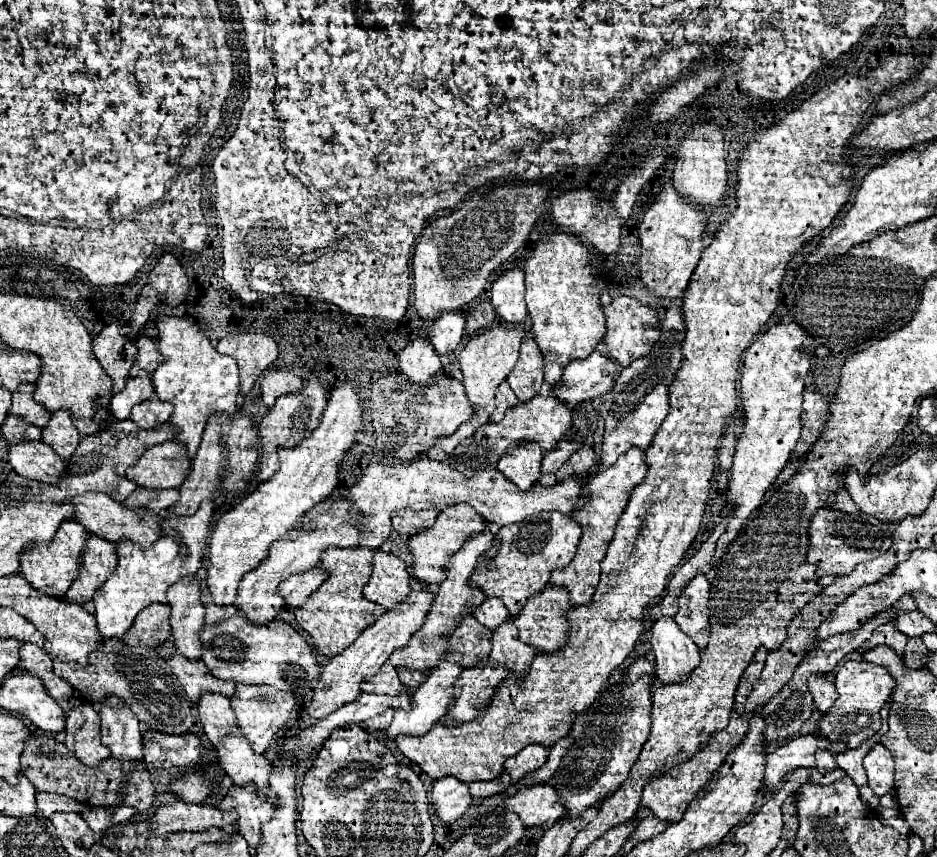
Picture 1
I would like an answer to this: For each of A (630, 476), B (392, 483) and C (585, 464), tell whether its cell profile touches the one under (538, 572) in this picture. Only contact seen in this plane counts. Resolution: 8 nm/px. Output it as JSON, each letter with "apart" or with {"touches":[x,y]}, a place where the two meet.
{"A":{"touches":[576,547]},"B":{"touches":[536,514]},"C":"apart"}

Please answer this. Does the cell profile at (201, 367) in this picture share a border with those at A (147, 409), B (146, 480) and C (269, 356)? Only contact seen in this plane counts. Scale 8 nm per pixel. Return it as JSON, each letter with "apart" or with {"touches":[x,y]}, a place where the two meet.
{"A":{"touches":[169,403]},"B":{"touches":[185,447]},"C":{"touches":[224,353]}}

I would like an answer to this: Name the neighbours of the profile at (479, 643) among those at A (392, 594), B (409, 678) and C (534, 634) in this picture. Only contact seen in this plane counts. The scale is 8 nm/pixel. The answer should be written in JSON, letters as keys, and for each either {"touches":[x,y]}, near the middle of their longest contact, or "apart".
{"A":"apart","B":"apart","C":"apart"}

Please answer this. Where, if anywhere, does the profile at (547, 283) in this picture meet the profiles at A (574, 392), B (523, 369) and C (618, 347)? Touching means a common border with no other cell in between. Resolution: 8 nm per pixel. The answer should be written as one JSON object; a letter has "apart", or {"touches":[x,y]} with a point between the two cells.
{"A":{"touches":[570,363]},"B":{"touches":[541,355]},"C":{"touches":[605,322]}}

